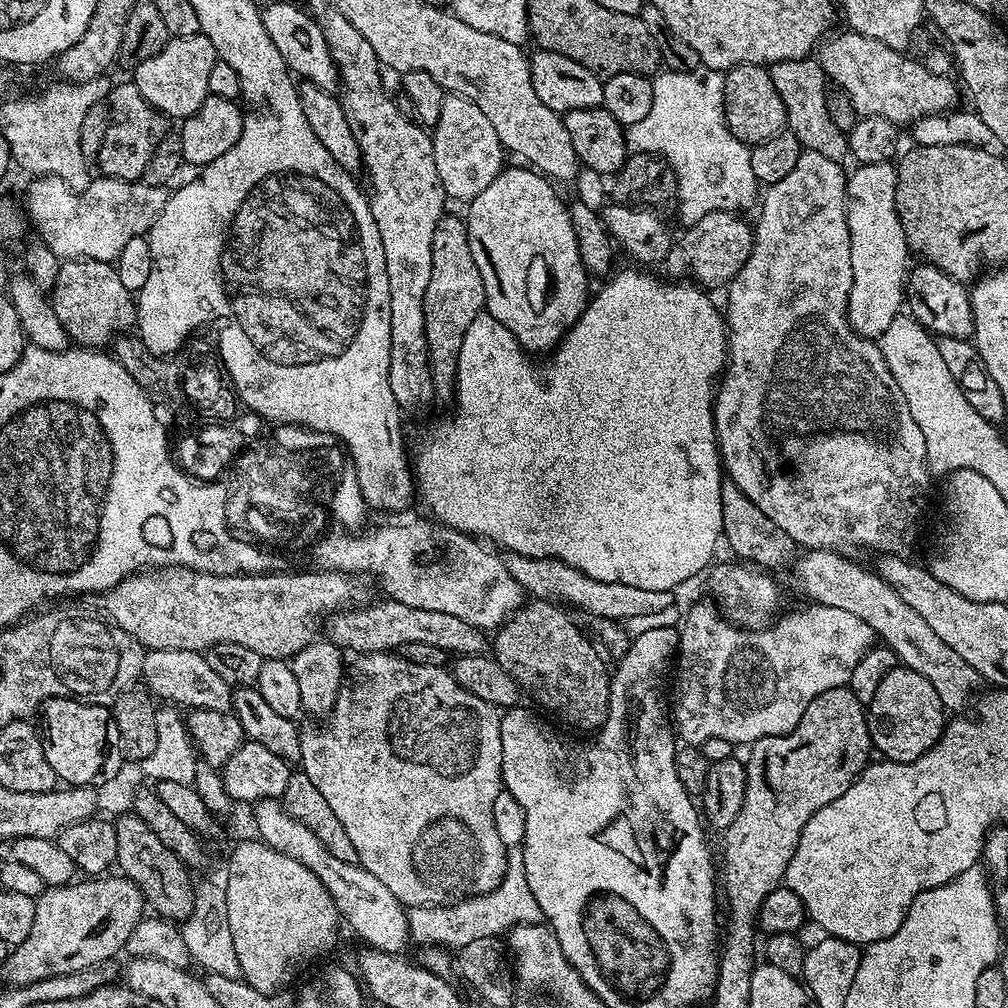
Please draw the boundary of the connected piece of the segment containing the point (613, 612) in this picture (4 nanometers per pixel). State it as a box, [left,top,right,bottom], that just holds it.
[503,554,674,622]

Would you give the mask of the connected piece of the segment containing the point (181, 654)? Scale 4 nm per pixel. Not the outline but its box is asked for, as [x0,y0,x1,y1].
[140,649,234,713]

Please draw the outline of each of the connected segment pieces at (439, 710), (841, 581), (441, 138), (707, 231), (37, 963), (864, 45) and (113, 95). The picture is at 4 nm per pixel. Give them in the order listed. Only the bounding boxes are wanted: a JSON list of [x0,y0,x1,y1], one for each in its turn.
[[300,652,508,909],[793,549,979,712],[431,95,506,202],[662,212,754,290],[3,874,146,986],[818,30,957,126],[95,82,169,180]]

